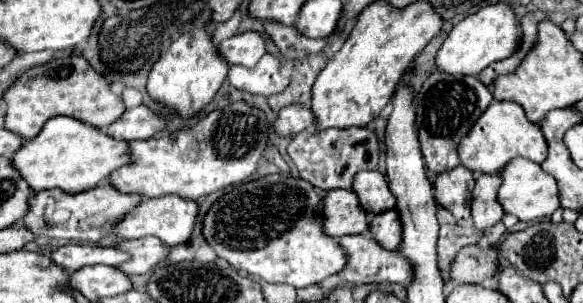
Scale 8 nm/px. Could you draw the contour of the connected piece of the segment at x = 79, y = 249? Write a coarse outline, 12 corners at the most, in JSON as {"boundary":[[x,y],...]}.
{"boundary":[[110,246],[56,248],[50,260],[74,272],[92,264],[120,266],[128,260]]}

